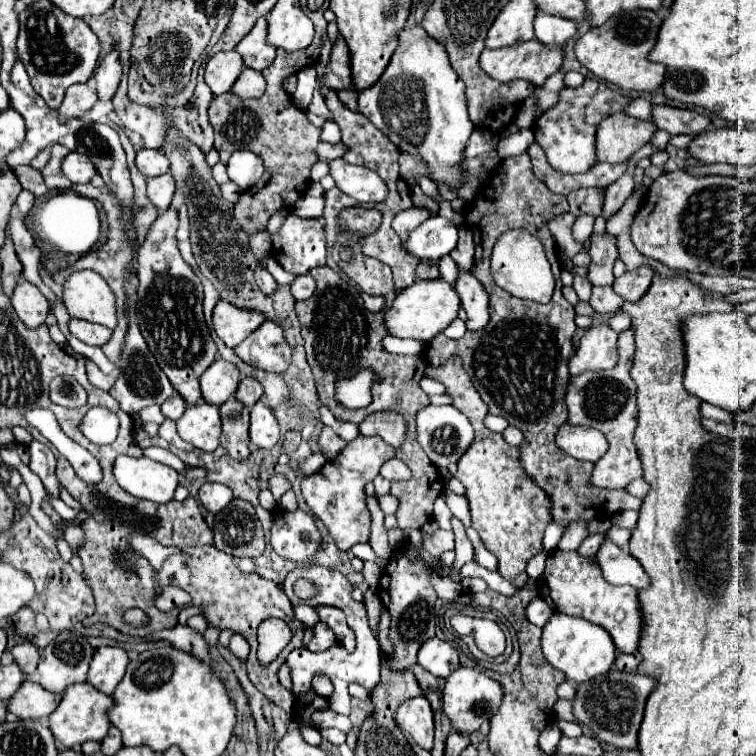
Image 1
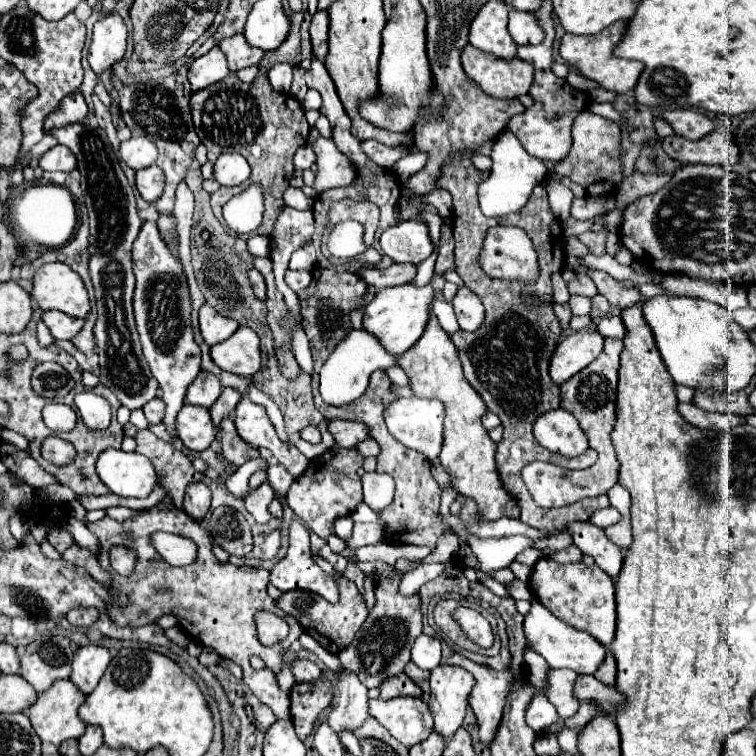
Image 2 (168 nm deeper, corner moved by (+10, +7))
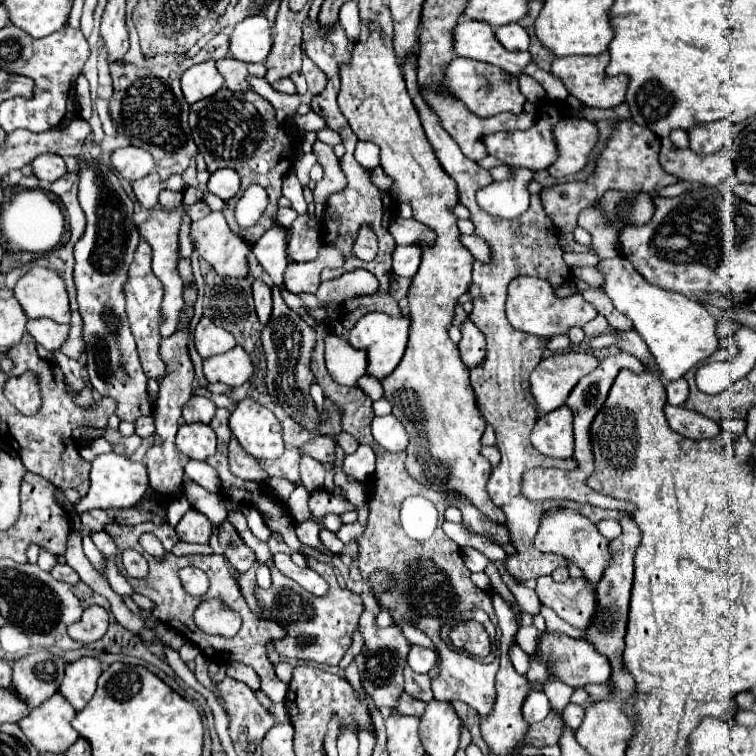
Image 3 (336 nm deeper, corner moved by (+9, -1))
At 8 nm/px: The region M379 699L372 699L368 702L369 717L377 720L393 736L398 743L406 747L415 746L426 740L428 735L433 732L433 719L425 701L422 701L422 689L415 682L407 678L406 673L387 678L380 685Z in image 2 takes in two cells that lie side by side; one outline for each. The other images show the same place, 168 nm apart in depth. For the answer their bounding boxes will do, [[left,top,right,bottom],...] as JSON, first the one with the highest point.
[[379,673,422,700],[368,698,433,747]]

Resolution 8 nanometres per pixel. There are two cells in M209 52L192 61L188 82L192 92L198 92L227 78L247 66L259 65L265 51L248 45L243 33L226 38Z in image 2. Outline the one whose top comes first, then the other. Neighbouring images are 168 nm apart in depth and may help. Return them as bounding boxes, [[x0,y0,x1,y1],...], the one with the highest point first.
[[218,33,265,75],[187,46,230,92]]

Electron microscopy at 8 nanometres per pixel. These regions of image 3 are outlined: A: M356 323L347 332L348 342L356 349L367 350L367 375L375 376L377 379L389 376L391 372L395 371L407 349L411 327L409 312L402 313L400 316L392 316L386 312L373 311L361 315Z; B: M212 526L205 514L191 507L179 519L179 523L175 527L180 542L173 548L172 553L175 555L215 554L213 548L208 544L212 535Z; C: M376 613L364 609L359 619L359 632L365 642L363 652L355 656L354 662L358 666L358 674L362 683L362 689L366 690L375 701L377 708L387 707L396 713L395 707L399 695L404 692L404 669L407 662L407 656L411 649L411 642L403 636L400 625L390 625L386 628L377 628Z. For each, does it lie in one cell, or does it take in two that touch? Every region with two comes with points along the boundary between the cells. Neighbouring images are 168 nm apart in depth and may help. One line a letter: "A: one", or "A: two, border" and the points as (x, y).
A: one
B: two, border (180, 541), (194, 542), (207, 544)
C: one

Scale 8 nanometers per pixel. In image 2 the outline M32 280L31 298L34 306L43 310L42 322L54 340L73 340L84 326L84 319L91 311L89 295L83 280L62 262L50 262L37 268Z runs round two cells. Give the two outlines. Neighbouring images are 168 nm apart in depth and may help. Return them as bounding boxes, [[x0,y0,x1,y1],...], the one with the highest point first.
[[31,261,91,319],[41,310,85,341]]

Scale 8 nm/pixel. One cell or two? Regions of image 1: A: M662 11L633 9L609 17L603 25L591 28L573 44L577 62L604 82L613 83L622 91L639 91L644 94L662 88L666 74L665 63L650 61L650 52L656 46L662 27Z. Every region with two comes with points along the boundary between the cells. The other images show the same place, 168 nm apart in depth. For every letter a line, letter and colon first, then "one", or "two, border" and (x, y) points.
A: one

